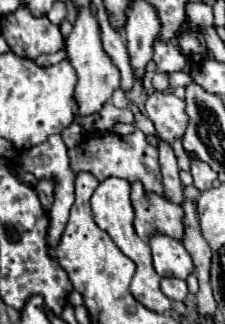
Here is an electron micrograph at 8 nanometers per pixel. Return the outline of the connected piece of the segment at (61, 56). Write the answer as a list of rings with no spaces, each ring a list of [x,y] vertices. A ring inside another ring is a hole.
[[[63,49],[54,54],[42,54],[35,60],[35,62],[39,66],[48,67],[61,62],[66,59],[66,57],[66,50]]]

